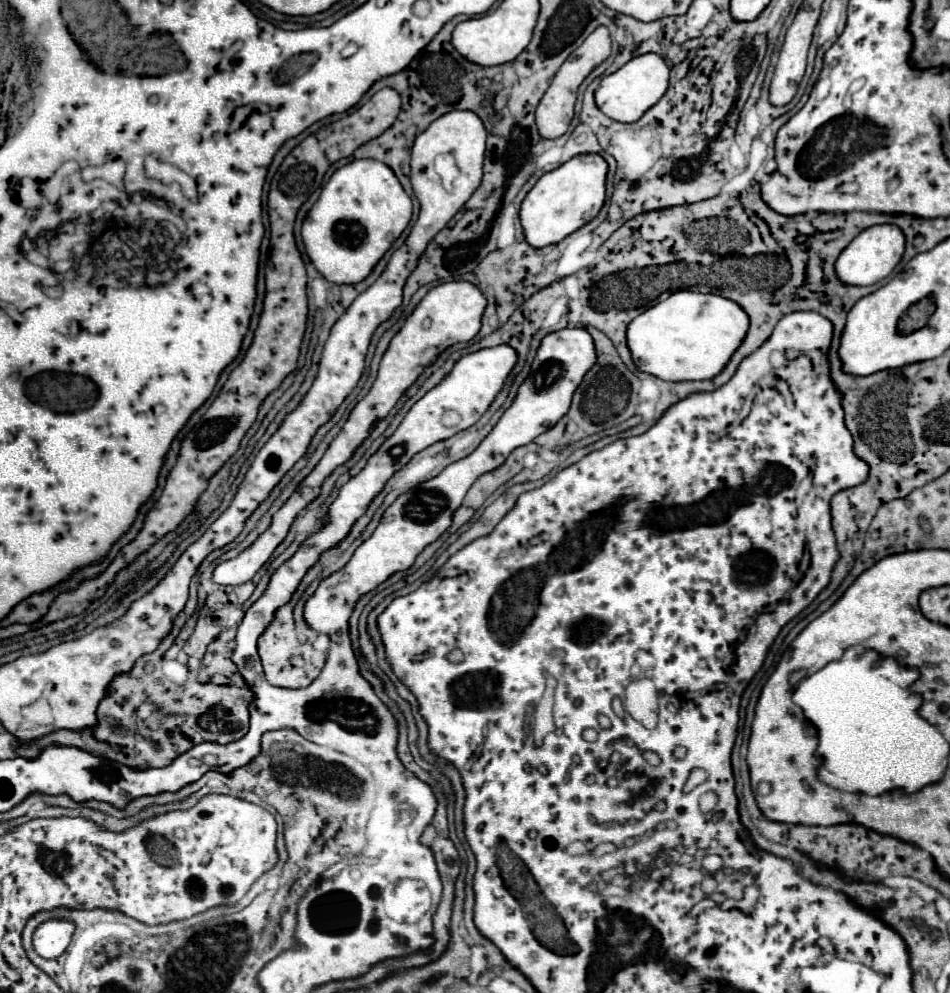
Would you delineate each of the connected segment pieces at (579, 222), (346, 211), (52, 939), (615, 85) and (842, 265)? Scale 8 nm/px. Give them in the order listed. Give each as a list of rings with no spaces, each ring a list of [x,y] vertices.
[[[599,154],[575,156],[557,170],[543,174],[521,204],[521,224],[527,242],[533,248],[545,248],[591,222],[605,202],[605,178],[607,162]]]
[[[353,160],[329,178],[329,182],[323,186],[323,192],[319,200],[313,204],[311,212],[303,220],[303,244],[313,266],[329,282],[333,284],[359,284],[369,276],[369,272],[375,268],[375,264],[383,258],[383,254],[391,248],[391,244],[399,238],[399,234],[407,228],[411,220],[413,204],[403,186],[399,184],[397,176],[393,174],[387,164],[379,160]]]
[[[63,920],[43,922],[33,934],[35,952],[43,958],[61,956],[65,952],[65,948],[69,946],[73,930],[75,930],[75,926],[71,922],[63,922]]]
[[[641,54],[621,66],[617,72],[605,76],[595,90],[595,102],[603,114],[617,122],[635,122],[639,120],[657,100],[665,94],[669,80],[669,66],[659,54]]]
[[[877,224],[863,230],[837,258],[835,270],[841,282],[853,286],[869,286],[889,276],[905,252],[905,236],[895,224]]]

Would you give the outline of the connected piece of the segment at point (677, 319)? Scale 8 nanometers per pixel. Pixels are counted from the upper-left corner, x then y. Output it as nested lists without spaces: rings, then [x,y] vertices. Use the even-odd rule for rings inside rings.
[[[681,290],[639,314],[629,324],[627,346],[641,372],[669,382],[709,380],[727,366],[727,360],[739,348],[747,330],[749,316],[733,300],[717,294]]]

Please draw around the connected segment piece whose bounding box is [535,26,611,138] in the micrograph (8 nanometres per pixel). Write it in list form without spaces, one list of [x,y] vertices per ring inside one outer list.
[[[599,26],[597,30],[593,30],[587,40],[575,50],[571,52],[571,56],[563,62],[563,66],[559,68],[559,72],[555,74],[551,86],[547,88],[545,96],[541,98],[535,118],[537,118],[537,130],[543,138],[559,138],[567,132],[571,118],[573,118],[573,106],[577,100],[577,90],[581,86],[581,82],[587,78],[587,74],[599,66],[607,56],[611,54],[611,40],[609,40],[609,32],[605,26]]]

